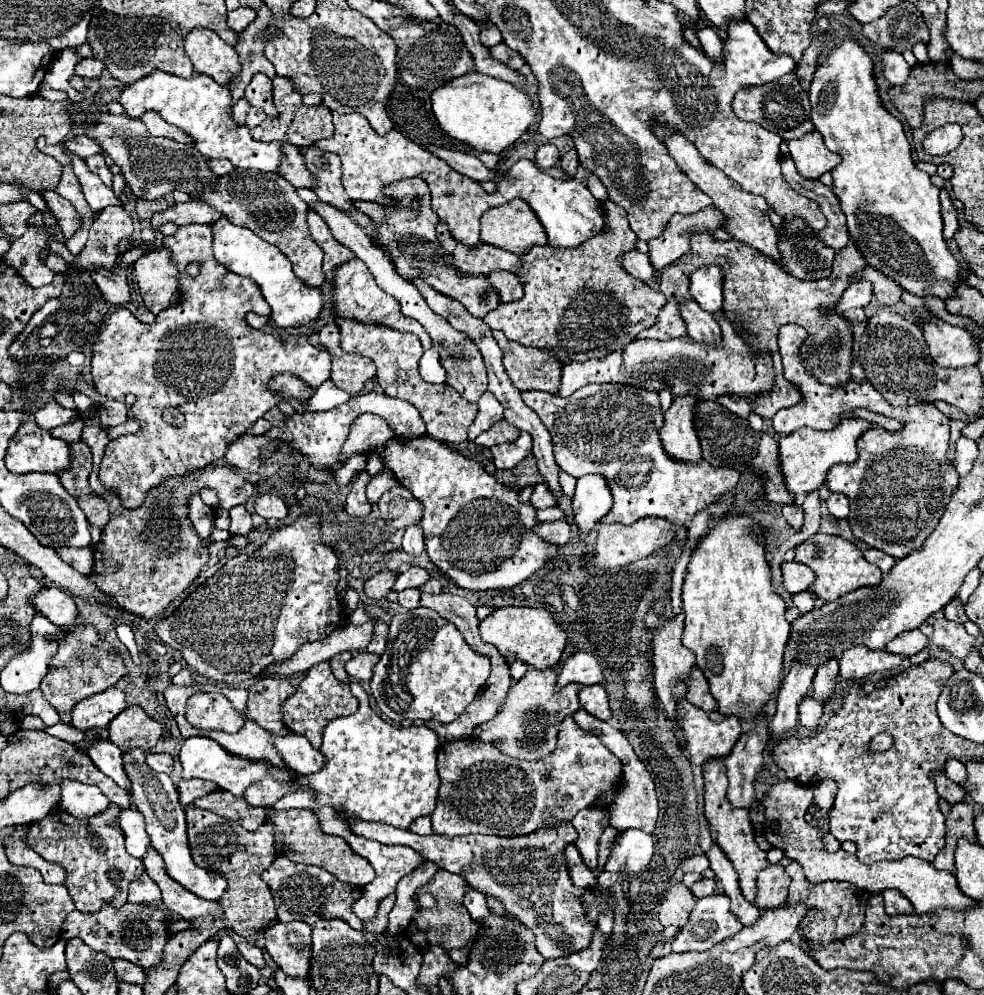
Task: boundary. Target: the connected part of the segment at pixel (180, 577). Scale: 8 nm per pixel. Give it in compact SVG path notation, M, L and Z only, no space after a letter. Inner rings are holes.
M86 425L82 429L82 441L92 449L94 455L94 471L90 473L88 485L92 493L104 497L110 505L110 521L102 529L100 541L94 545L94 567L90 573L90 581L104 595L110 597L114 607L128 611L132 615L140 615L144 619L160 617L166 607L190 587L190 583L198 577L202 565L208 561L208 545L202 541L188 521L188 497L192 493L200 493L202 487L210 487L216 491L219 507L230 510L237 505L245 505L254 495L254 485L240 475L236 469L228 465L206 465L204 469L190 473L184 479L168 479L162 485L154 487L140 509L128 511L120 505L114 493L104 491L98 479L98 467L104 457L104 449L108 445L108 435L98 425Z

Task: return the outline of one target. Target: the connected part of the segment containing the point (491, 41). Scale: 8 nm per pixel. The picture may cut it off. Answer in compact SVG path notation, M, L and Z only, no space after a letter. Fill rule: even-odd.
M490 23L490 25L482 25L482 31L480 31L480 41L484 47L494 47L502 41L502 35L500 31Z

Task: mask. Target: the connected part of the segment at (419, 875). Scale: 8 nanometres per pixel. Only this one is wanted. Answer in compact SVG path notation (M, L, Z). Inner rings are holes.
M428 861L428 863L420 865L420 867L416 867L410 875L400 879L400 883L396 887L396 901L389 914L386 927L389 934L397 935L407 929L412 921L412 915L416 913L414 895L416 895L418 887L426 885L436 871L438 871L438 867Z

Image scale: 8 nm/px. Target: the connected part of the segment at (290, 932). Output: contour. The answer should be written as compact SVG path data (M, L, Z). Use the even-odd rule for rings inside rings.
M304 921L292 923L274 923L264 931L266 945L264 949L270 953L272 961L292 977L308 979L310 969L310 925Z

